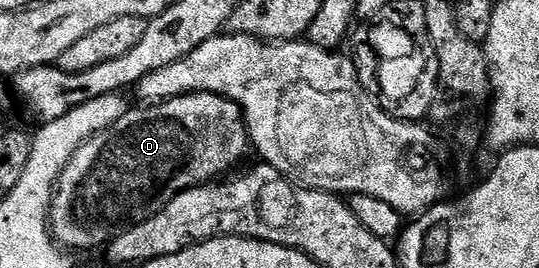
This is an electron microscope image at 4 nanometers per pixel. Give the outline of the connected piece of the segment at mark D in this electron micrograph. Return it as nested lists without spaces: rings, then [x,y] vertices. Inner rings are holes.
[[[185,94],[183,98],[173,98],[167,102],[150,104],[145,108],[138,109],[142,110],[134,110],[134,108],[127,109],[124,117],[116,120],[116,124],[112,124],[107,130],[101,130],[98,134],[91,136],[89,140],[74,153],[72,160],[68,160],[64,172],[58,177],[58,185],[54,188],[54,198],[50,202],[50,232],[54,241],[67,251],[94,250],[97,246],[99,246],[99,248],[109,246],[110,241],[116,236],[120,236],[128,228],[132,228],[138,222],[148,220],[153,214],[160,212],[160,208],[164,208],[164,204],[168,204],[168,200],[172,200],[180,192],[184,192],[193,186],[204,186],[213,183],[219,176],[230,172],[225,172],[225,170],[232,169],[233,166],[245,156],[246,146],[248,150],[246,121],[242,118],[242,110],[239,109],[235,102],[228,100],[222,94]]]

